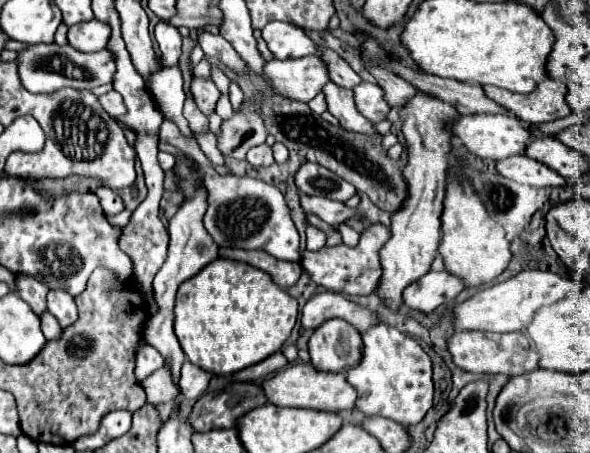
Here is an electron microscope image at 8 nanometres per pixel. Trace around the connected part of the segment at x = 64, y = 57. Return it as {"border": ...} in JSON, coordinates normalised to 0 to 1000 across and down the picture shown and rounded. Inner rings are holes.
{"border":[[[63,95],[46,99],[39,113],[29,117],[29,157],[39,192],[53,205],[93,205],[110,192],[124,196],[158,196],[175,183],[192,179],[195,161],[195,135],[185,113],[164,113],[164,117],[137,117],[127,113],[117,99],[97,99],[90,95]]]}

